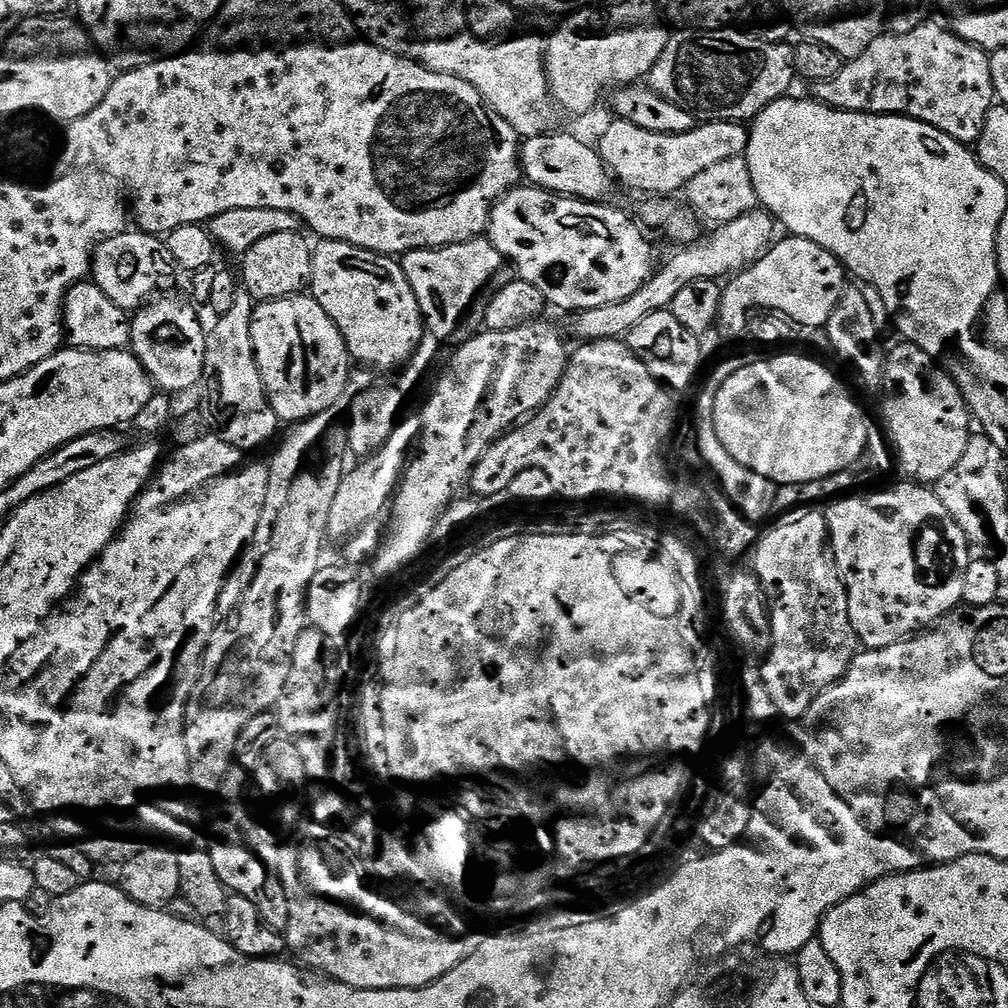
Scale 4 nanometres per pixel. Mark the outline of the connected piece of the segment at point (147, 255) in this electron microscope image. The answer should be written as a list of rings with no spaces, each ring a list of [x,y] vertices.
[[[129,230],[111,236],[100,241],[92,251],[90,279],[100,287],[102,294],[106,294],[106,298],[110,298],[110,302],[114,302],[114,306],[125,310],[135,309],[161,291],[160,252],[162,256],[161,237],[151,236],[148,232]]]

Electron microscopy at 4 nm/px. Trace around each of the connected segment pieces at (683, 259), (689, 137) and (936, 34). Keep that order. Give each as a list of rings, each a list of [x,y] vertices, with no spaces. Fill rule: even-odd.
[[[757,210],[742,214],[742,218],[734,218],[730,222],[713,227],[711,230],[713,232],[709,236],[708,233],[701,235],[699,240],[676,250],[680,252],[674,253],[661,268],[659,265],[655,269],[654,274],[649,276],[648,281],[634,294],[630,294],[628,300],[610,302],[606,306],[598,306],[590,310],[578,310],[577,312],[567,313],[563,317],[565,319],[564,324],[562,323],[563,331],[569,337],[572,335],[576,342],[619,340],[627,337],[628,332],[634,330],[634,326],[638,326],[638,322],[642,322],[642,318],[646,318],[646,314],[654,314],[655,312],[671,309],[674,298],[689,282],[698,282],[699,280],[719,281],[721,279],[720,276],[724,276],[723,278],[731,277],[733,274],[747,268],[749,264],[759,260],[773,243],[774,237],[777,235],[775,232],[778,232],[778,224],[768,212]]]
[[[619,118],[613,119],[613,124],[605,130],[600,136],[600,144],[598,143],[598,151],[601,159],[603,160],[603,165],[612,173],[613,177],[617,181],[620,180],[628,188],[633,188],[636,192],[648,192],[644,194],[651,194],[656,198],[668,198],[676,191],[687,189],[688,183],[690,183],[702,170],[708,170],[710,166],[718,166],[718,162],[726,162],[726,158],[734,158],[735,156],[743,156],[744,152],[748,148],[748,130],[749,125],[747,123],[741,122],[739,120],[709,120],[705,119],[703,122],[697,123],[695,128],[691,128],[688,132],[675,132],[667,136],[666,134],[654,134],[650,130],[642,130],[642,126],[634,126],[628,120],[622,120]]]
[[[922,22],[909,32],[892,32],[882,34],[858,58],[847,61],[834,74],[834,78],[826,78],[826,82],[811,85],[811,95],[820,103],[837,108],[843,112],[874,112],[893,116],[908,116],[918,122],[926,122],[942,134],[950,134],[958,143],[965,146],[975,145],[982,134],[982,126],[986,122],[986,114],[994,106],[996,94],[991,82],[989,53],[978,46],[970,46],[962,38],[958,38],[951,27],[940,24]]]

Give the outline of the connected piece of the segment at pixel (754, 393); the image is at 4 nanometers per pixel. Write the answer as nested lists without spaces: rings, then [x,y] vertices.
[[[772,356],[769,360],[756,360],[753,364],[745,363],[734,374],[730,374],[730,378],[726,378],[726,382],[722,382],[722,386],[716,391],[712,417],[718,438],[722,438],[722,446],[726,446],[726,450],[730,450],[730,454],[734,454],[734,458],[738,458],[738,462],[742,462],[742,466],[754,470],[754,474],[762,474],[762,478],[770,478],[778,486],[805,484],[839,472],[849,471],[853,466],[859,465],[860,456],[866,450],[870,435],[870,429],[868,429],[867,422],[864,421],[863,414],[860,413],[859,406],[852,401],[851,394],[840,385],[839,378],[826,365],[819,364],[818,361],[811,360],[808,356]]]

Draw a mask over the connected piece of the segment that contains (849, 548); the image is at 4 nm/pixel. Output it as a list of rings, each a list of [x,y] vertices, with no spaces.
[[[903,482],[865,496],[848,494],[827,505],[828,535],[848,595],[848,617],[865,649],[885,648],[957,611],[970,559],[970,541],[931,487]]]

